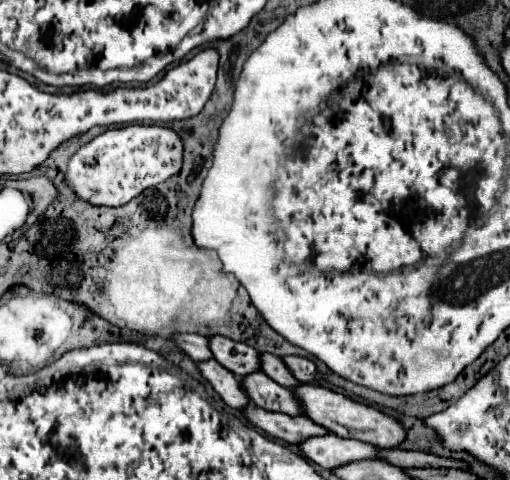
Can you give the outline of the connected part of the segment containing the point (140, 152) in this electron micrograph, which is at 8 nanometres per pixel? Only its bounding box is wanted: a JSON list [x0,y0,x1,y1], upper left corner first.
[68,126,184,206]

